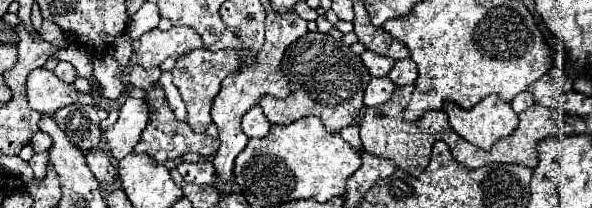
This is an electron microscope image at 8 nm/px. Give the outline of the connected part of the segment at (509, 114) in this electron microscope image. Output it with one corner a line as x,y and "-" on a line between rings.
496,94
482,98
468,110
458,108
454,102
446,102
444,112
448,114
450,126
456,130
456,134
480,150
490,150
494,142
508,138
520,122
510,104

